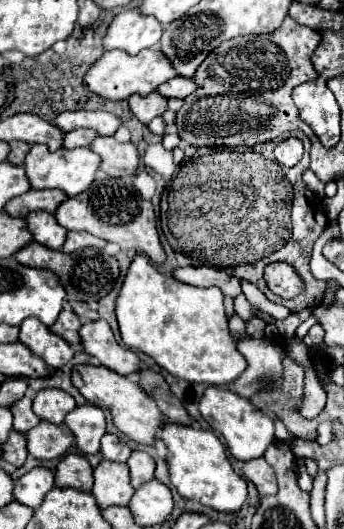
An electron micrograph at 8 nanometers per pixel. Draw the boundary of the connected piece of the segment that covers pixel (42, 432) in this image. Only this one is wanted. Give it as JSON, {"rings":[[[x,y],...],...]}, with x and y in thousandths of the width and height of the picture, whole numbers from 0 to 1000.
{"rings":[[[119,796],[108,807],[78,815],[73,826],[78,826],[78,853],[113,871],[172,868],[212,841],[212,819],[189,800],[154,803]]]}

